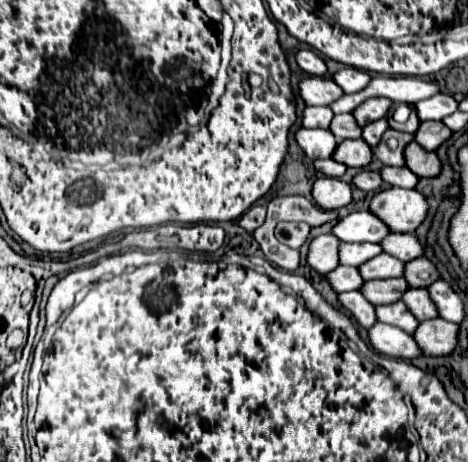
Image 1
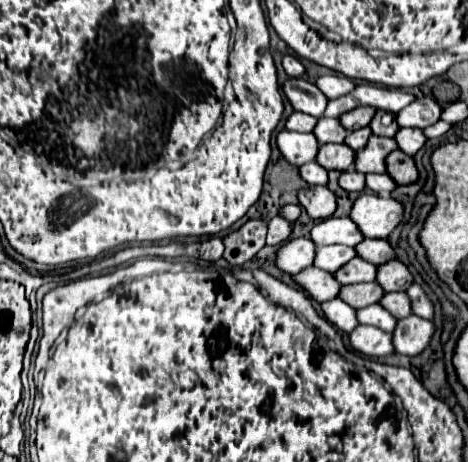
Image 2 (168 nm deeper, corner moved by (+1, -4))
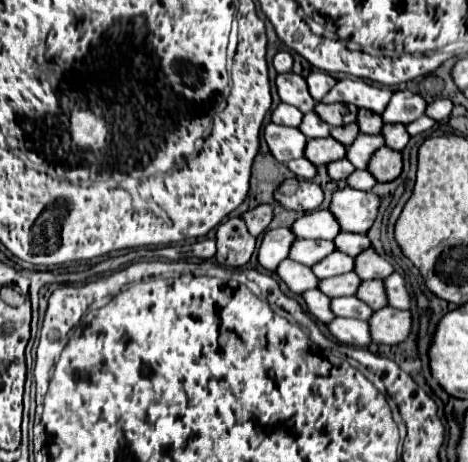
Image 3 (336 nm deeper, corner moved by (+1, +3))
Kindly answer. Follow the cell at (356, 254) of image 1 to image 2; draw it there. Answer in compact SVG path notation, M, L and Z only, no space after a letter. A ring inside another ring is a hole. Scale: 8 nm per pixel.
M327 246L327 248L317 248L315 250L315 262L313 266L325 270L325 272L335 272L339 270L343 264L347 264L347 260L355 258L355 250L353 248L343 248L343 246Z

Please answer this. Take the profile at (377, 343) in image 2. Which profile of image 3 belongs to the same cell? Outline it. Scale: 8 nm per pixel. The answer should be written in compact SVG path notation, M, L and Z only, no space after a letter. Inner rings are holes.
M337 317L331 323L327 323L327 327L329 327L331 335L335 335L335 339L345 345L353 345L353 347L371 345L371 333L369 333L367 321Z

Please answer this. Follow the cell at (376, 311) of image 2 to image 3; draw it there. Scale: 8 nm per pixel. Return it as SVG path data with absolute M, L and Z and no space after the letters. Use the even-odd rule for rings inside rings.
M339 297L331 301L331 311L337 317L353 317L353 319L363 319L369 321L373 309L369 305L363 305L357 297Z

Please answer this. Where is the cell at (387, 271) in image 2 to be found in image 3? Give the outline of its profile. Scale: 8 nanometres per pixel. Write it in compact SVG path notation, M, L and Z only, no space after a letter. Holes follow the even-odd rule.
M367 249L359 257L355 257L355 273L363 281L382 280L388 277L389 273L393 273L393 267L375 249Z

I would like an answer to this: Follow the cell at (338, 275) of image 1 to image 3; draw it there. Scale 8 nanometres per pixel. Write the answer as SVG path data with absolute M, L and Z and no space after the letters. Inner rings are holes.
M283 261L275 271L293 293L305 293L307 289L319 289L319 279L315 279L315 273L311 273L309 265L299 265L297 261Z

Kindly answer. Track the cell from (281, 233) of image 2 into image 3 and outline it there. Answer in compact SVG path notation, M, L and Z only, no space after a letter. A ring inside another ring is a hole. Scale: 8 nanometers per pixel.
M259 205L247 213L241 215L247 221L247 229L253 237L259 237L261 233L267 231L269 223L273 221L273 207L271 205Z

